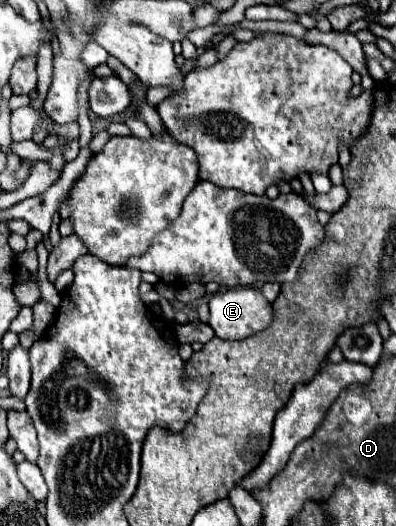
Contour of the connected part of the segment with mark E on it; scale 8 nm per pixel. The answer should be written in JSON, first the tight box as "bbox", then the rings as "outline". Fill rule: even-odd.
{"bbox":[209,287,271,339],"outline":[[[233,287],[217,291],[209,297],[209,325],[219,339],[247,339],[271,323],[271,303],[253,287]]]}

